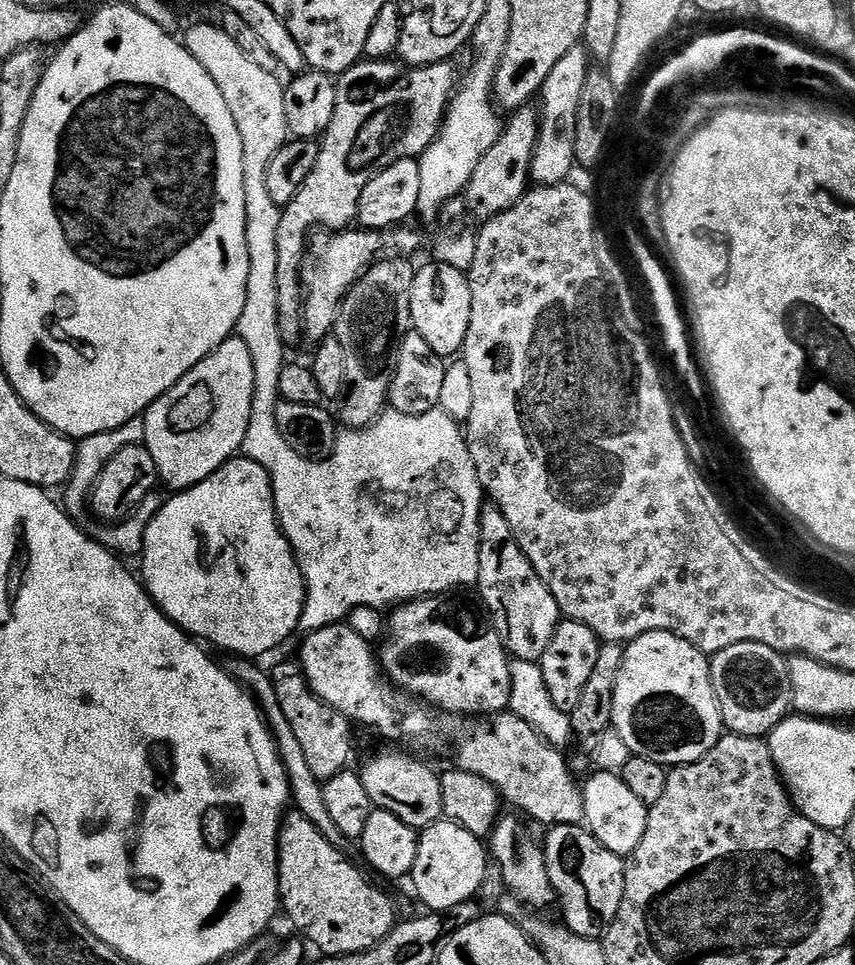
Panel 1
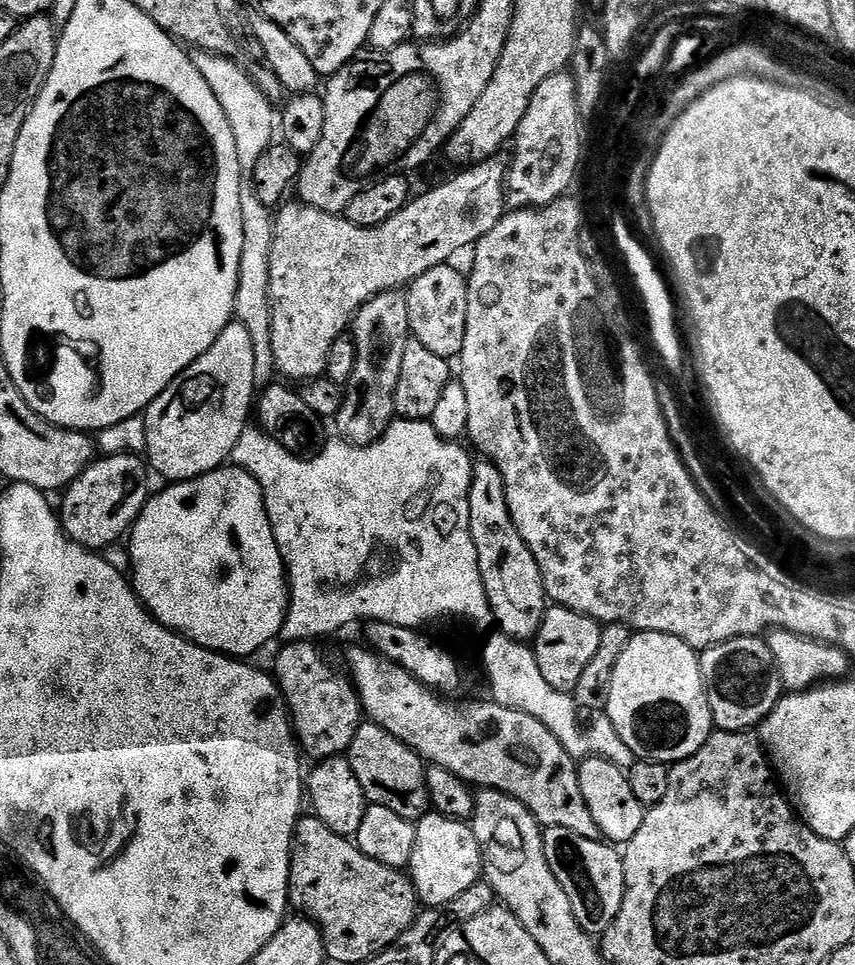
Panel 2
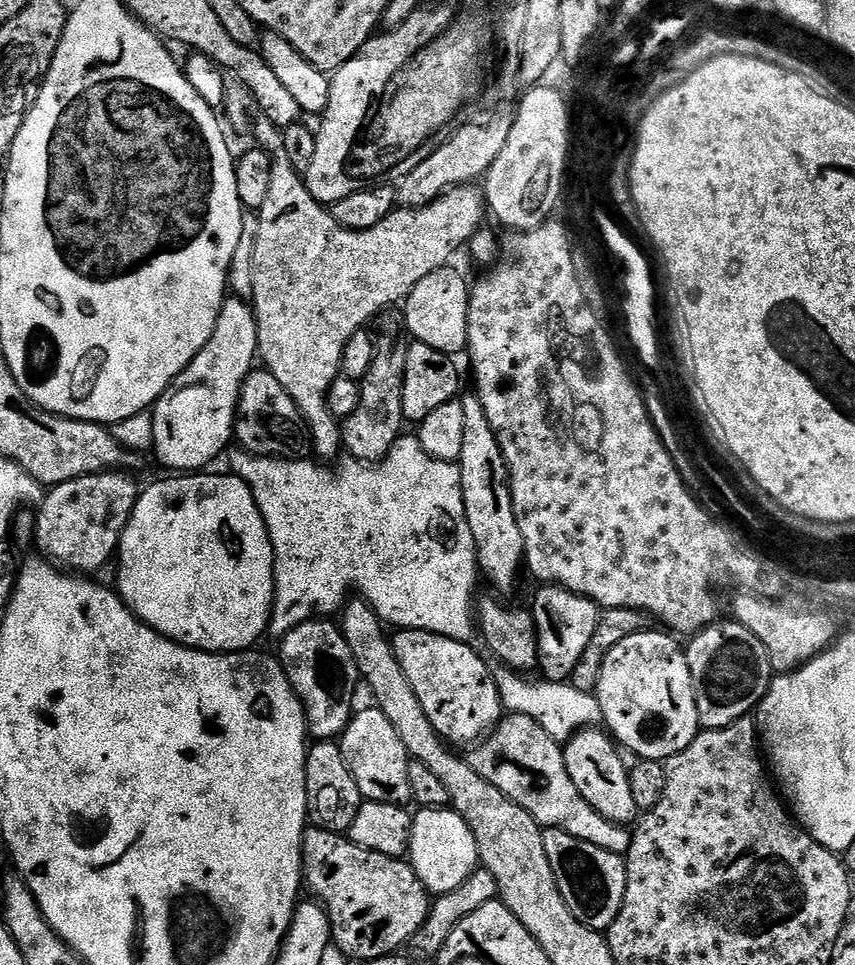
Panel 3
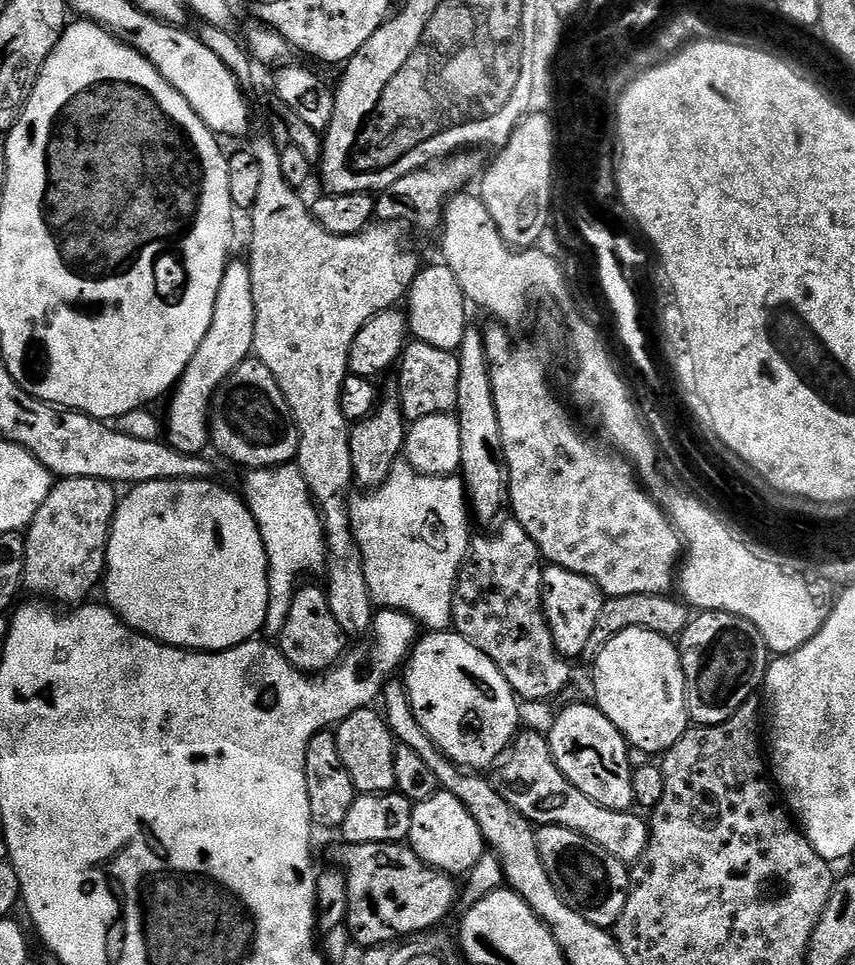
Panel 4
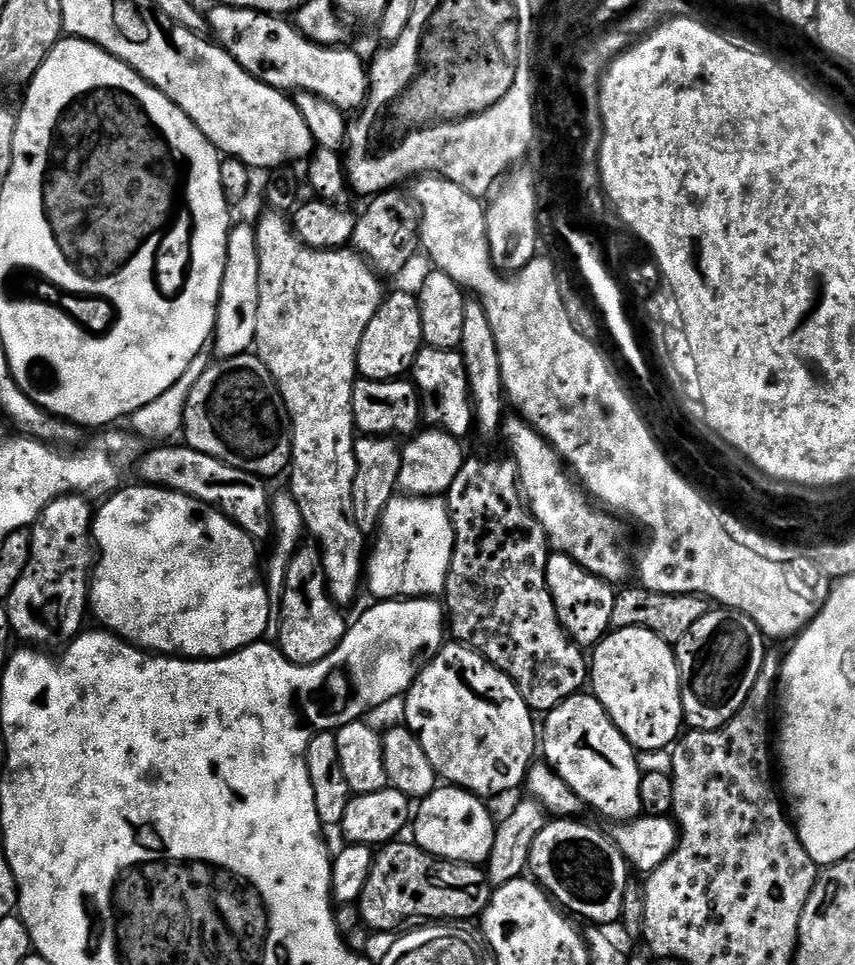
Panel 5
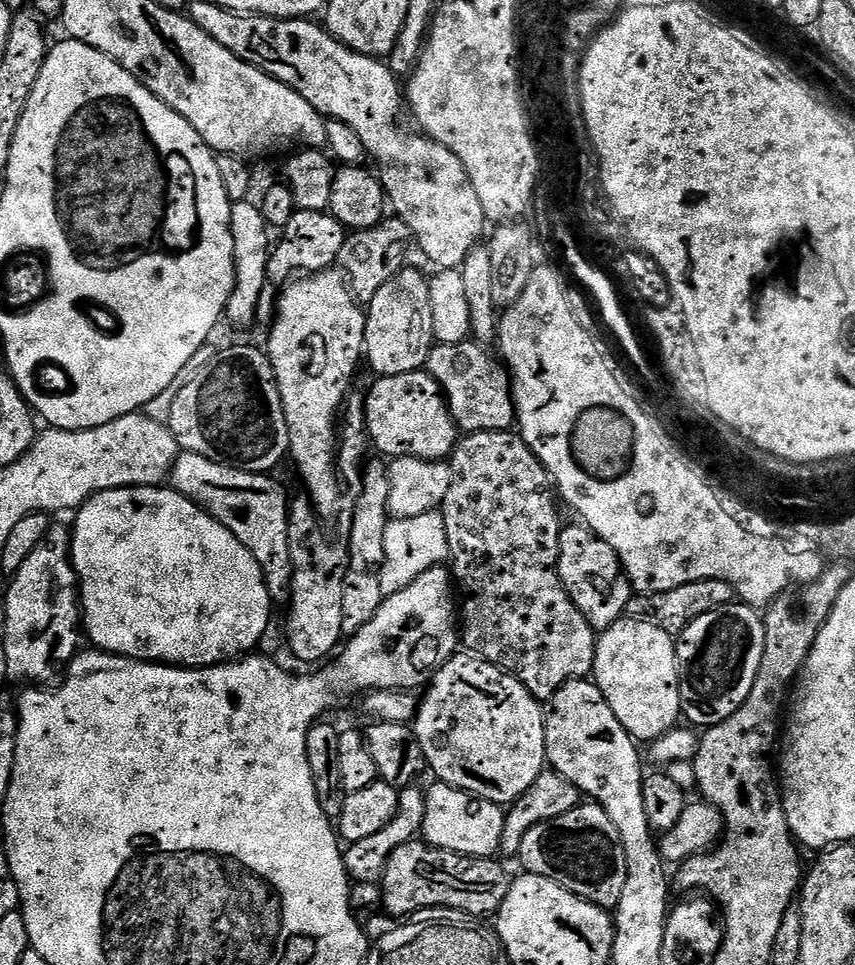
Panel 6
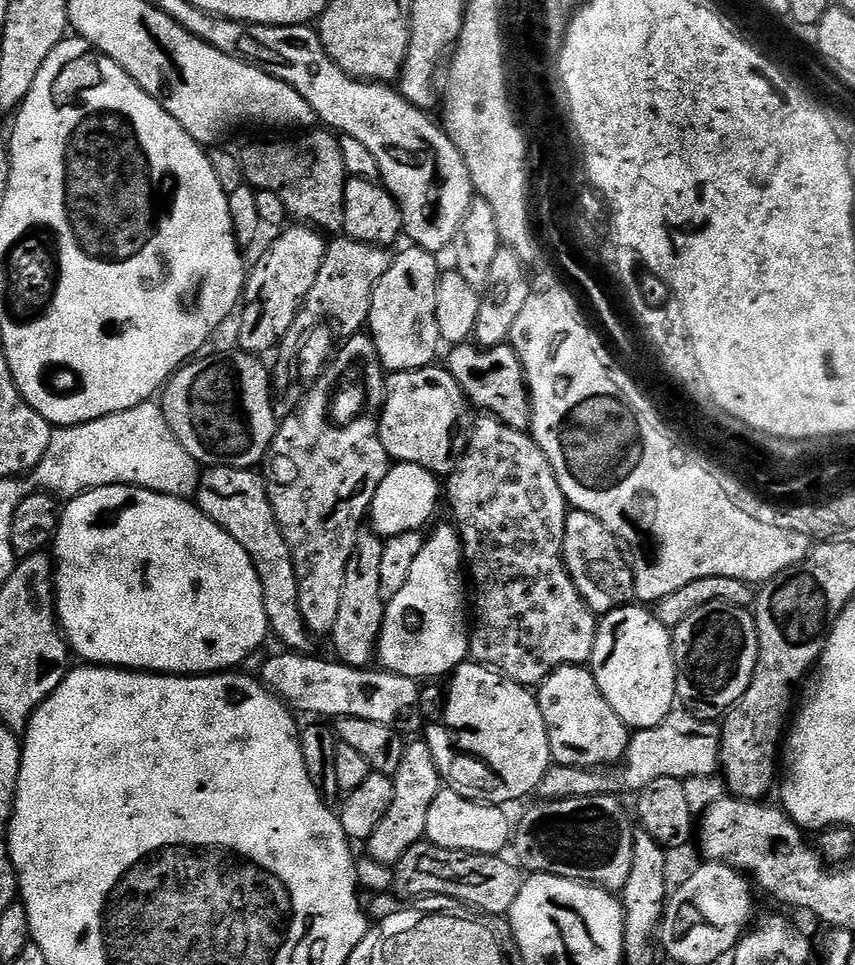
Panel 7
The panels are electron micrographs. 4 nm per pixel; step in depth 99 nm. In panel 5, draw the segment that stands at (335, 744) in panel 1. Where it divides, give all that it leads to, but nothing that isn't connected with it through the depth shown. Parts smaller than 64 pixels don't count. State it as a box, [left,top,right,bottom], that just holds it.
[278,546,346,664]

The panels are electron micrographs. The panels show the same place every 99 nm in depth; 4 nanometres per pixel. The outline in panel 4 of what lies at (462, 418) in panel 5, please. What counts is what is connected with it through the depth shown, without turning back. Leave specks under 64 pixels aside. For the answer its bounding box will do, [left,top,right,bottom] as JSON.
[398,339,458,421]

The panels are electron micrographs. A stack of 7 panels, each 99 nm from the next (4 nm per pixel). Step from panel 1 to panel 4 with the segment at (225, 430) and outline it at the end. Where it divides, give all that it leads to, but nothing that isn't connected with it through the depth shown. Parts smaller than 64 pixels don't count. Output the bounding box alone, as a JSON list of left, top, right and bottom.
[166,259,254,456]

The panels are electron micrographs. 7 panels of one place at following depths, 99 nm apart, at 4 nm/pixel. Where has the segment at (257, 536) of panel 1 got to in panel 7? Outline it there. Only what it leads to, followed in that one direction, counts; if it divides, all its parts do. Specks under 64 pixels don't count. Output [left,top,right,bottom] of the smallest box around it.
[54,484,270,676]

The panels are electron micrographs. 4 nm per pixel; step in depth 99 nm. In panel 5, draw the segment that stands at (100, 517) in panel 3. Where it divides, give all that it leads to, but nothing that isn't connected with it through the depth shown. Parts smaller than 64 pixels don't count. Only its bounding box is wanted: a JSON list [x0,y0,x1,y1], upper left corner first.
[6,494,94,646]

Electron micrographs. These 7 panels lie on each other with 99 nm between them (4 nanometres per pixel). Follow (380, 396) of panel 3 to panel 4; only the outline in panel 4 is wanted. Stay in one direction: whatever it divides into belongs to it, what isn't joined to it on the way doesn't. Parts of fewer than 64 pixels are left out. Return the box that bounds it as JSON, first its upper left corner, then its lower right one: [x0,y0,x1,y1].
[350,389,408,490]

